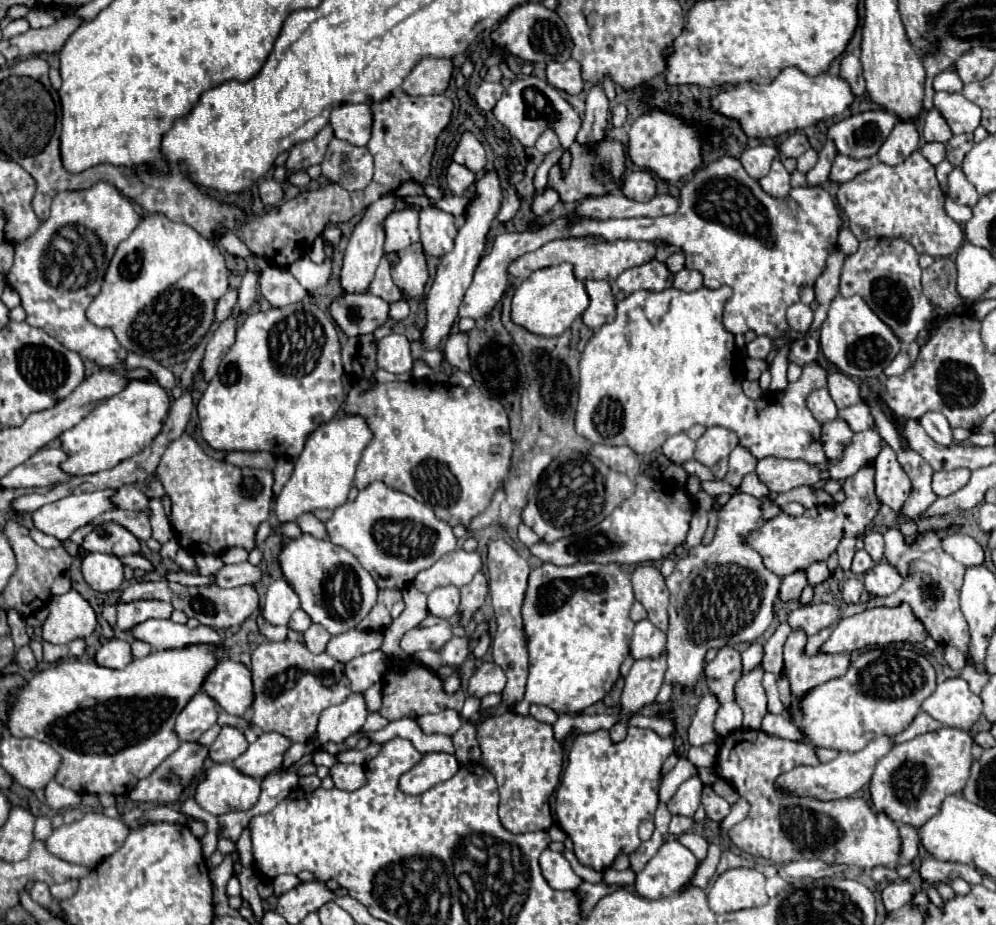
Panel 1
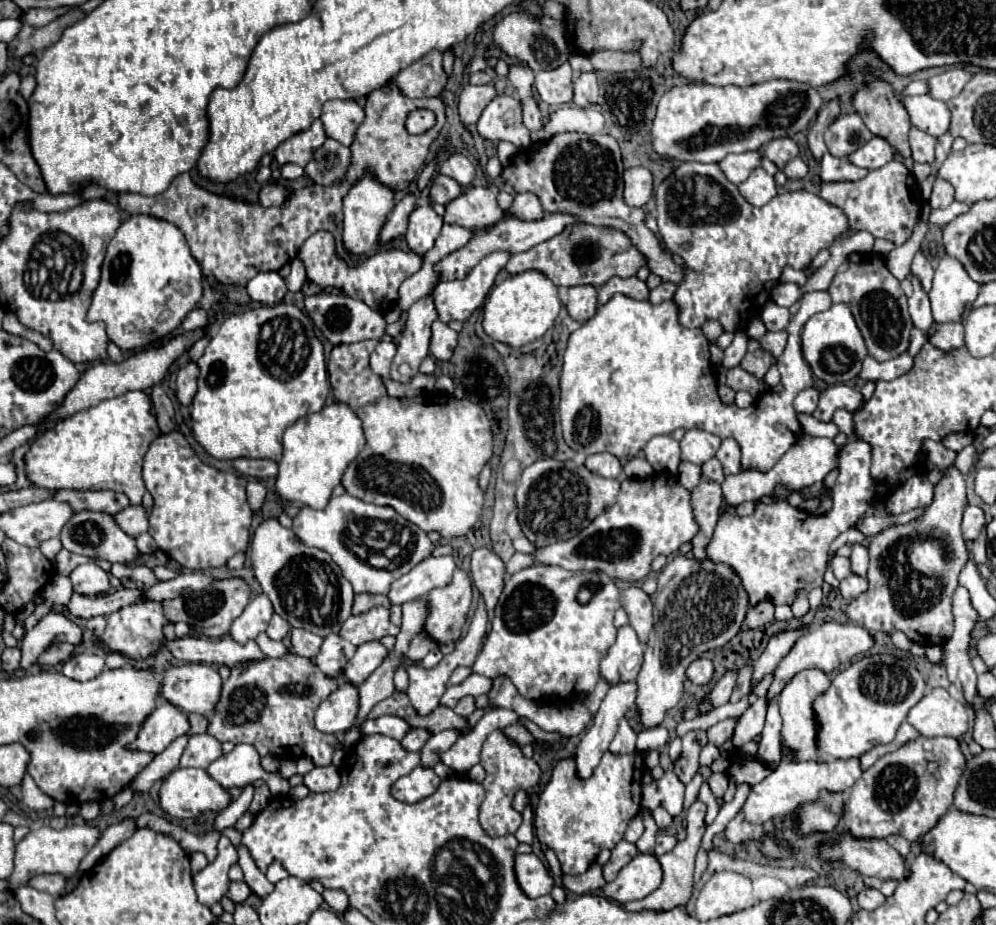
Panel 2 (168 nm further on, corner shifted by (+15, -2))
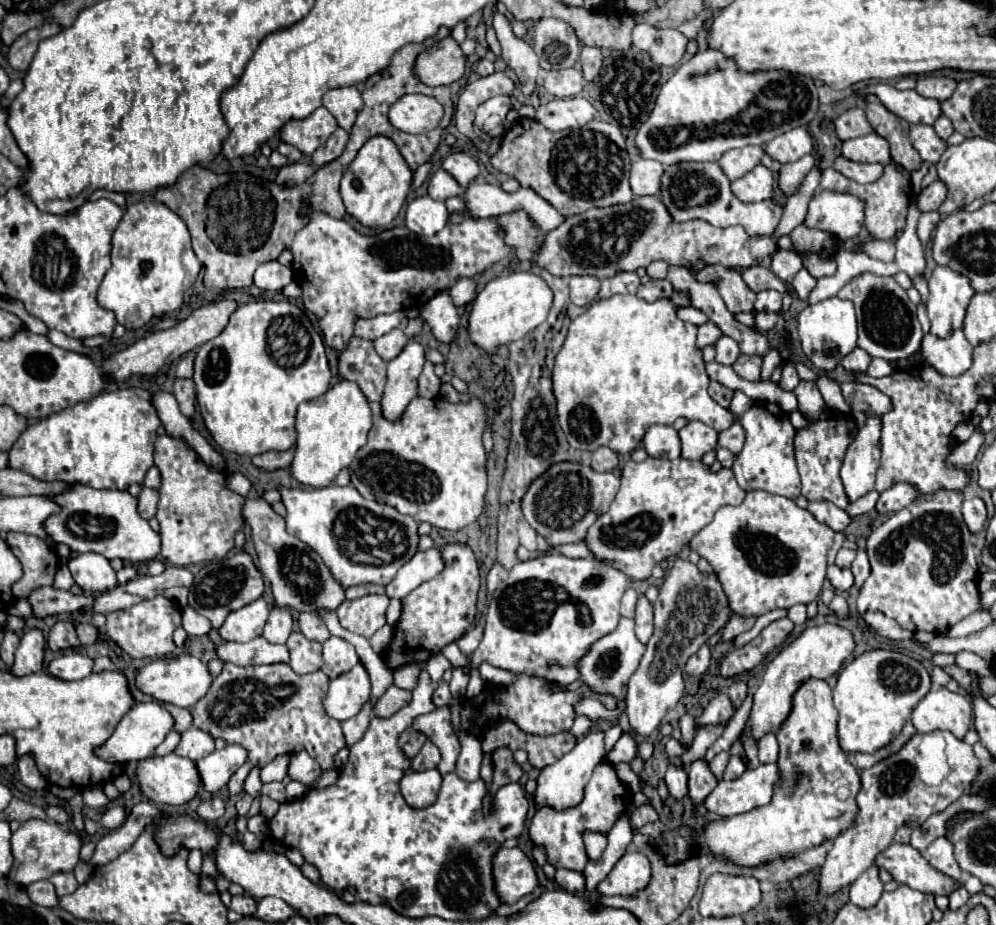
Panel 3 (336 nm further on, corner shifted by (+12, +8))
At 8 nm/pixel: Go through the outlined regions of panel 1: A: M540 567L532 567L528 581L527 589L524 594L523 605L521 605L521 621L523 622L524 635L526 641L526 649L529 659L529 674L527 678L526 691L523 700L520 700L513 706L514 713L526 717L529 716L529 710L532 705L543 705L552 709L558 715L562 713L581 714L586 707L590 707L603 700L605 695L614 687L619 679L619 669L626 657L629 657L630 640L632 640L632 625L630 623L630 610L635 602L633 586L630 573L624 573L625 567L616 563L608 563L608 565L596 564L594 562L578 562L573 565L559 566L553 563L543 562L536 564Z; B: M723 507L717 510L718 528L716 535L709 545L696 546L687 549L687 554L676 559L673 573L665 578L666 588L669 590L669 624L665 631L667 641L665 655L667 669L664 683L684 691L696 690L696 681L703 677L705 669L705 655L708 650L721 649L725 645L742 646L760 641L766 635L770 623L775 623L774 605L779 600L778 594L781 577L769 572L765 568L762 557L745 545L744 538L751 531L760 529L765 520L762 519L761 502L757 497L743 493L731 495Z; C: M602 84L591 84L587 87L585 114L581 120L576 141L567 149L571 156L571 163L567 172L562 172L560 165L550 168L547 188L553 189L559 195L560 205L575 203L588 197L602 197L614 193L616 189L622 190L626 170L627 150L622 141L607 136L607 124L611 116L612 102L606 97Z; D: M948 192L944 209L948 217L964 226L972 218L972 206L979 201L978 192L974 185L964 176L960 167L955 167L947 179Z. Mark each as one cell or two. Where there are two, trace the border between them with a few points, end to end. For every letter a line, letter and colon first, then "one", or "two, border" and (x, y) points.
A: one
B: one
C: two, border (607, 136), (591, 143), (576, 141)
D: two, border (947, 197), (949, 196), (961, 204), (967, 204), (970, 208)

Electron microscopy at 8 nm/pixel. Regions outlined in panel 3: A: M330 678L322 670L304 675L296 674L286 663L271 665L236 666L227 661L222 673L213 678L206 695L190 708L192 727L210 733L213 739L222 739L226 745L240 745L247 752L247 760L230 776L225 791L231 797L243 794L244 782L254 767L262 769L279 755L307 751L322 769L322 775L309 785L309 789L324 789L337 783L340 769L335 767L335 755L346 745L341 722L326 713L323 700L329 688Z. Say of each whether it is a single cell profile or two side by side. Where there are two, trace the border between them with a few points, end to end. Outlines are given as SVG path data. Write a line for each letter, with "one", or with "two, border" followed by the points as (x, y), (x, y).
A: one

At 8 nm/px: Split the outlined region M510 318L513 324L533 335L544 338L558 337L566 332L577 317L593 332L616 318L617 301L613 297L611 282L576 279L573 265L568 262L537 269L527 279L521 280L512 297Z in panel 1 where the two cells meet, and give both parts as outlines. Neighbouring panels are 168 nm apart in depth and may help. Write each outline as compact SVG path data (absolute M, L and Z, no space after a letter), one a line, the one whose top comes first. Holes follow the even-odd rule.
M568 262L537 269L527 279L521 280L512 297L510 318L513 324L533 335L544 338L558 337L566 332L577 317L583 315L590 299L584 282L576 279L573 265Z
M585 280L584 287L590 301L581 318L589 329L596 332L599 327L616 318L617 301L613 297L609 281Z

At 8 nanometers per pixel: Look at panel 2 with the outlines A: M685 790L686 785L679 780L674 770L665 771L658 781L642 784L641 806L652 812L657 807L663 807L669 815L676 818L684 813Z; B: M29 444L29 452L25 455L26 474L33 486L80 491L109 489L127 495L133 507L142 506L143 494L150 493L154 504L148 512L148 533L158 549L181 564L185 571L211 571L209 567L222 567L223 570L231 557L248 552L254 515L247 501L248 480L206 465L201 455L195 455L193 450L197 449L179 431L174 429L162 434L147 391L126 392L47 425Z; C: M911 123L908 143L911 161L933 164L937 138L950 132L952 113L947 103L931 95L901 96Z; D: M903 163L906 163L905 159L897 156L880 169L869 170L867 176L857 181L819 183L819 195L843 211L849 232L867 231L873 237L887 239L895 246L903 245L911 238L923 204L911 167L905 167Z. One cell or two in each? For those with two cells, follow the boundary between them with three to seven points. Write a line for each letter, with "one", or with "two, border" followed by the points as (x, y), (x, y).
A: one
B: two, border (161, 434), (148, 446), (141, 465), (141, 477), (146, 491)
C: two, border (911, 126), (917, 126), (936, 138)
D: one

